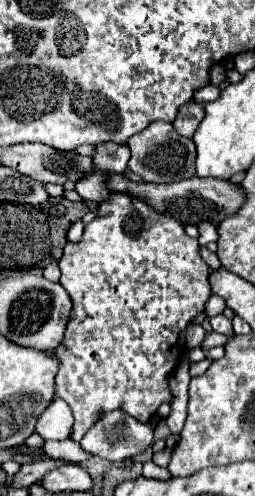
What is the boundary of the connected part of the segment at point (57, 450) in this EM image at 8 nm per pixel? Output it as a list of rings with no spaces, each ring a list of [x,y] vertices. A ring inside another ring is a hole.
[[[67,438],[63,442],[45,442],[43,452],[53,460],[71,460],[77,464],[89,460],[89,456],[91,456],[79,444],[75,444],[71,438]]]

